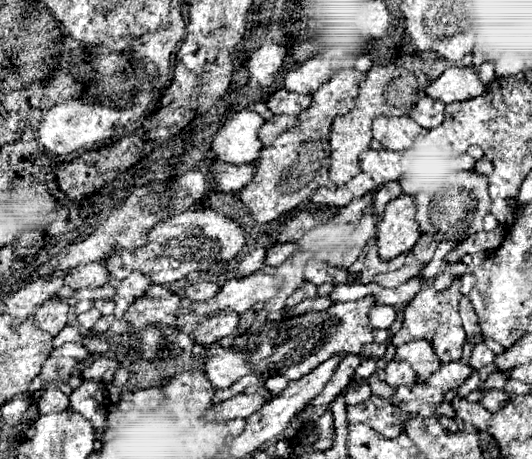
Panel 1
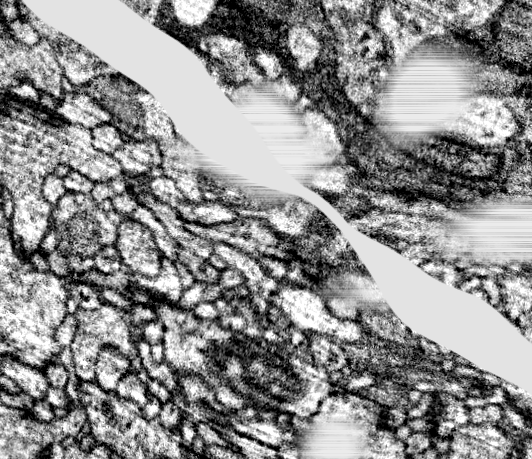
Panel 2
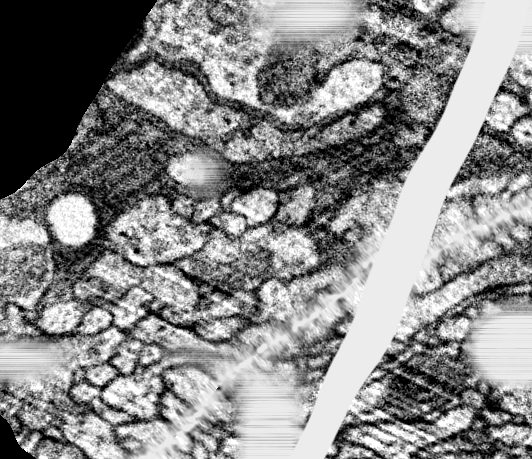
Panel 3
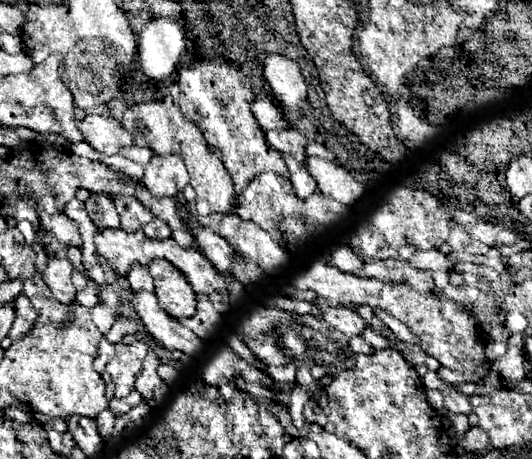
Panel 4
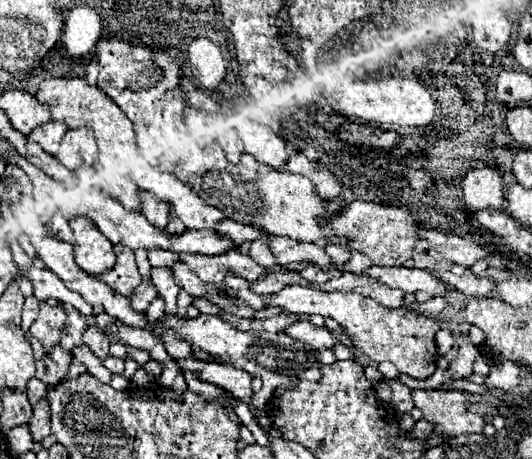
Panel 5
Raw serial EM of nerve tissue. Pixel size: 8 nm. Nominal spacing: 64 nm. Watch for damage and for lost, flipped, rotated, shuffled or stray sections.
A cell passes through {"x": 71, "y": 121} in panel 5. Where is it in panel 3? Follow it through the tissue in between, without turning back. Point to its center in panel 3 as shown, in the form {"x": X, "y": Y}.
{"x": 109, "y": 277}

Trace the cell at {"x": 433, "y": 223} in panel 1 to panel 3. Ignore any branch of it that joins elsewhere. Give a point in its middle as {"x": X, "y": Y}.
{"x": 136, "y": 392}

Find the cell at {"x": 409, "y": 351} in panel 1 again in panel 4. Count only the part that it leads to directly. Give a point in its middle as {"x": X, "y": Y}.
{"x": 145, "y": 382}

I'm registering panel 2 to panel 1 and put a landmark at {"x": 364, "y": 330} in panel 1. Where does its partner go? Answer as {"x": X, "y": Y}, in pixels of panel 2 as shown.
{"x": 171, "y": 352}

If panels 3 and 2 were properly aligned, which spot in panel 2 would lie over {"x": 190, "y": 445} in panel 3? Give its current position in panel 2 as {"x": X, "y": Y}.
{"x": 72, "y": 294}

